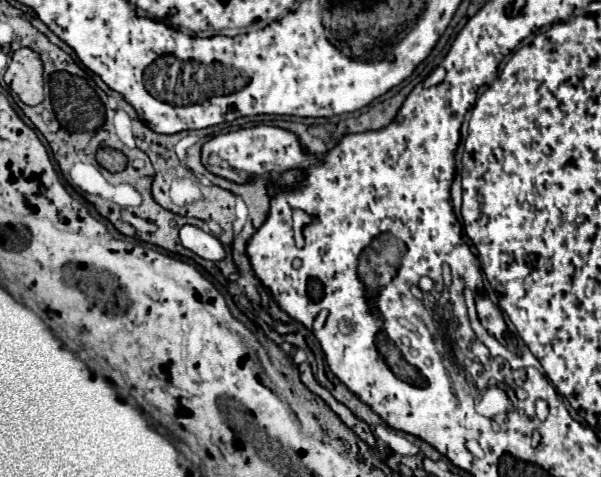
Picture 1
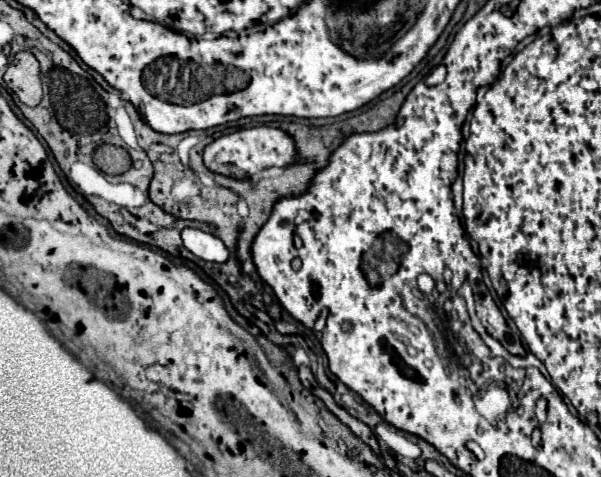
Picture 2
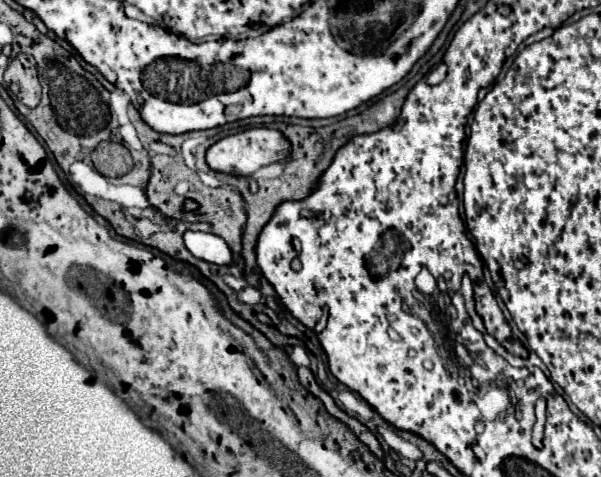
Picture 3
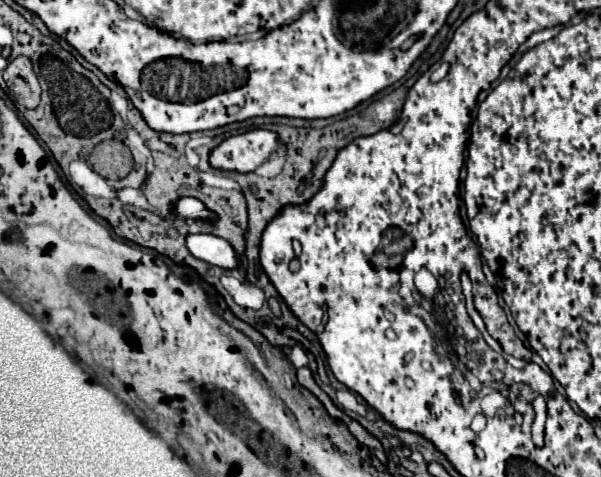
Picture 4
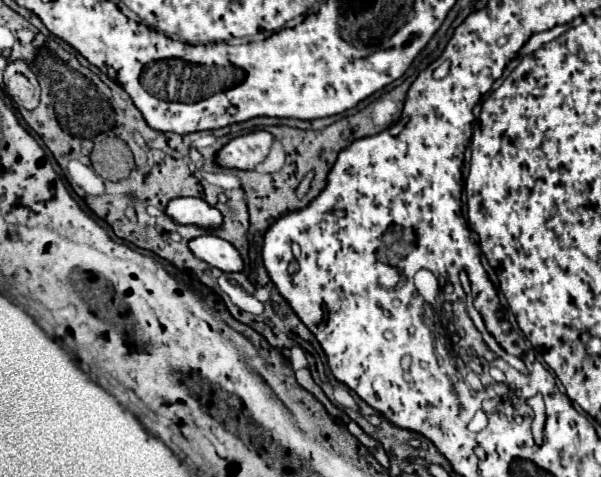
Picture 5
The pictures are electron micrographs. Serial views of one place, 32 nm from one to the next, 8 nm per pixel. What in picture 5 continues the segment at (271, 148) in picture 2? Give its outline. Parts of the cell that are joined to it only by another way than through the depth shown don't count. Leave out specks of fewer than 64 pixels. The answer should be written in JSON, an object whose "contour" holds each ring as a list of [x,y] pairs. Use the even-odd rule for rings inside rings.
{"contour":[[[258,130],[250,134],[239,135],[238,138],[230,140],[218,154],[218,164],[226,168],[242,168],[250,170],[258,162],[264,160],[272,146],[272,134]]]}

